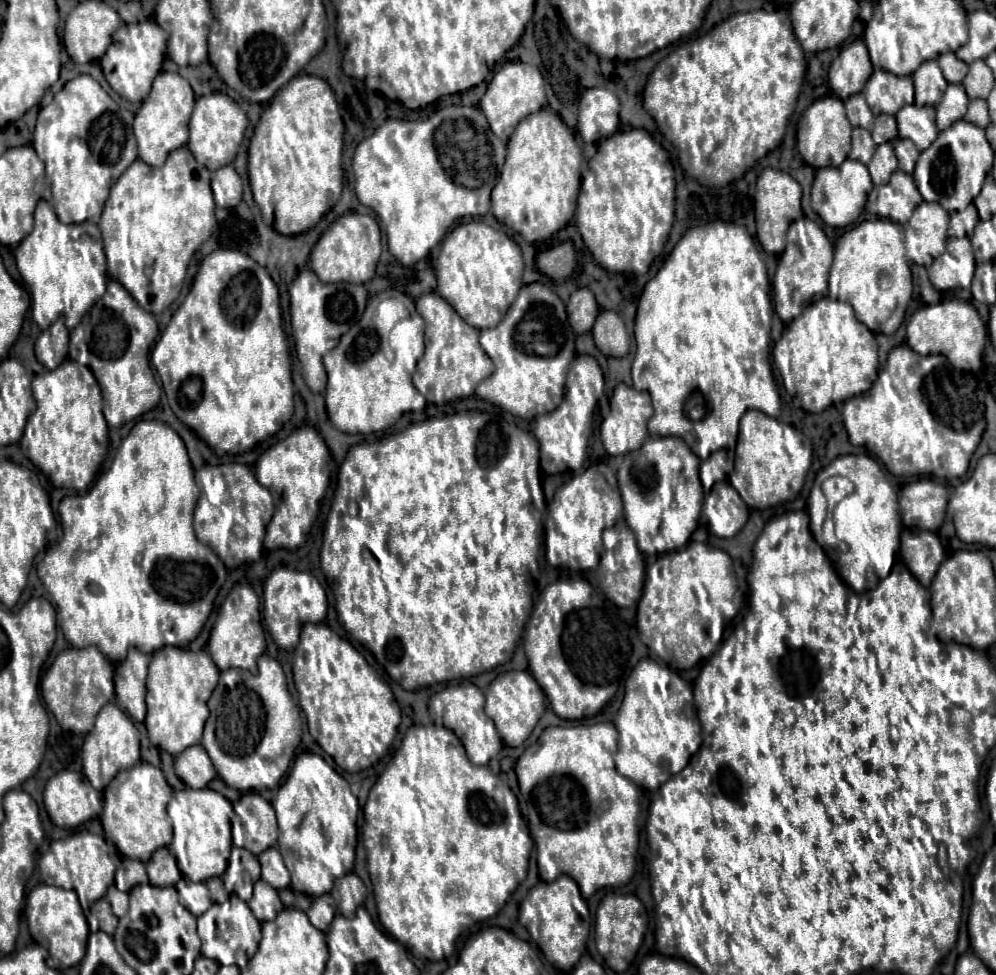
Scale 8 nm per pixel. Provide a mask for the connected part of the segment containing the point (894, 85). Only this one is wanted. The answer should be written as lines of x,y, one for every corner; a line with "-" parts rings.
876,69
862,91
870,109
878,113
896,115
906,103
914,103
912,77
900,77
884,69

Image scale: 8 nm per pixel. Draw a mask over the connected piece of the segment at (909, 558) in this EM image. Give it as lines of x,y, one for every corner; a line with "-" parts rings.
906,531
902,533
900,553
910,573
928,587
938,571
938,565
944,561
944,549
936,533
932,531

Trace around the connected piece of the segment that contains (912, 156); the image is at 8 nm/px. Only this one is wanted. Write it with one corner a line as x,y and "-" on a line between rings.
894,139
894,151
898,157
898,169
904,173
912,173
920,155
916,145
910,139

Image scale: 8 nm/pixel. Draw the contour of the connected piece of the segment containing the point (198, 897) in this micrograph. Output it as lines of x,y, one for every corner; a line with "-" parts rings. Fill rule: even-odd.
180,879
176,883
176,889
180,893
180,901
186,909
190,909
190,913
194,913
196,917
202,915
210,905
212,905
212,899
208,895
208,887
206,883
192,883
192,881
186,881
186,879

